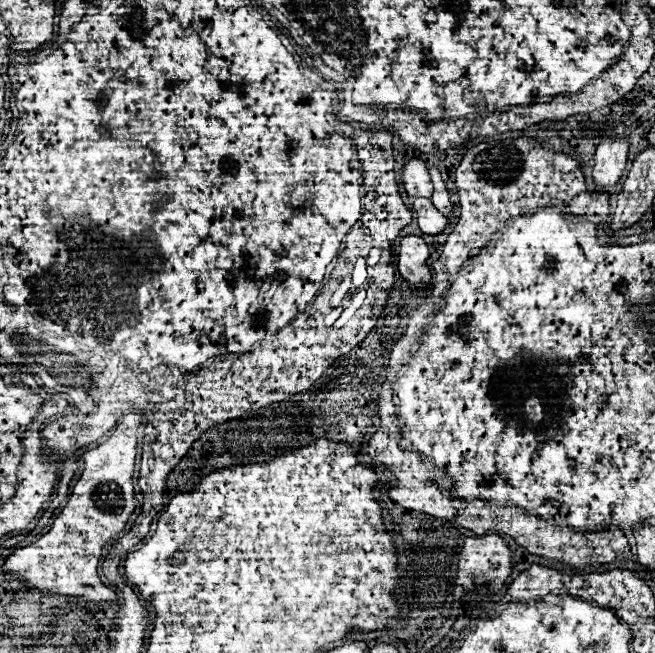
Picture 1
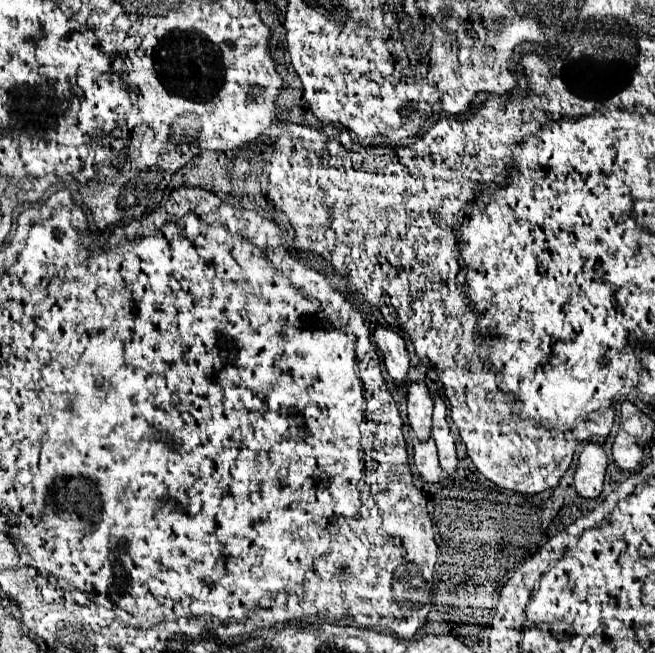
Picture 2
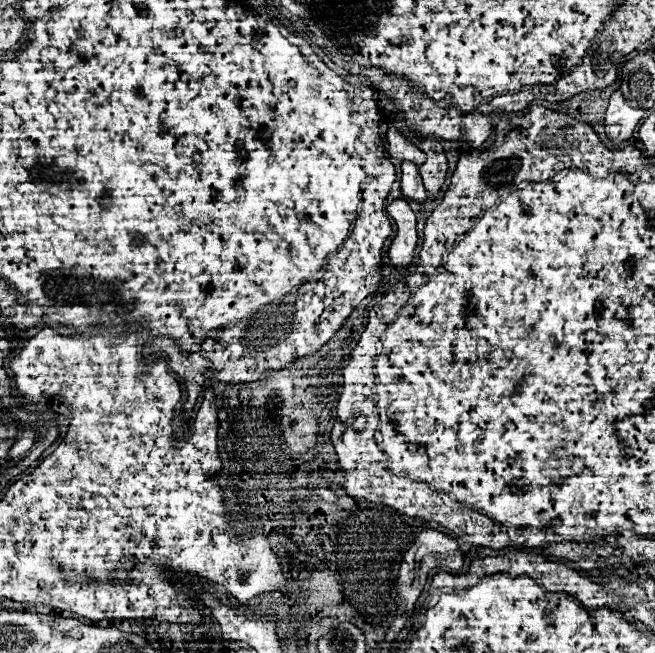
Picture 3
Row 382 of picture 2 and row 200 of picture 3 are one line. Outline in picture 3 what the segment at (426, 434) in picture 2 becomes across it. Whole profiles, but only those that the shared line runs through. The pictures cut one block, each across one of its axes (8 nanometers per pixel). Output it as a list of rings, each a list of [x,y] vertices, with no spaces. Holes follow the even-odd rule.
[[[402,162],[400,168],[402,168],[402,194],[412,202],[424,202],[428,196],[418,174],[418,166],[412,162]]]

